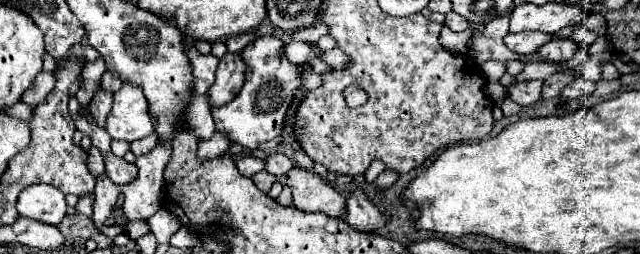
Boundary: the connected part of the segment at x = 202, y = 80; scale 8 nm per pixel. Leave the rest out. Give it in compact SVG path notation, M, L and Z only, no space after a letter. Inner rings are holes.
M192 47L192 49L188 49L188 59L190 59L192 71L194 71L194 93L198 93L202 97L208 97L208 91L214 83L218 57L202 55Z

